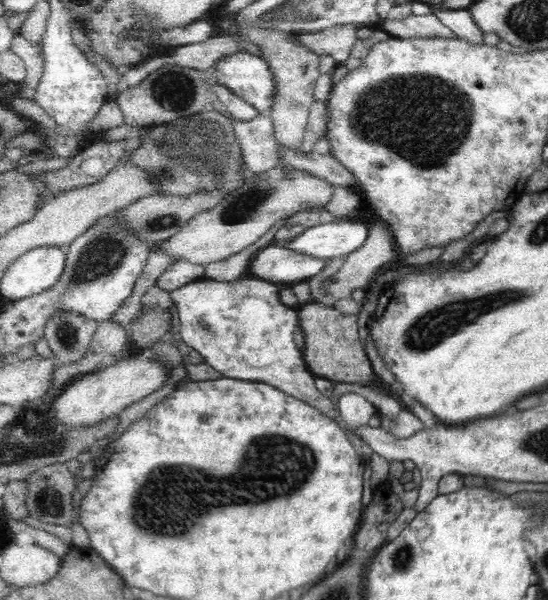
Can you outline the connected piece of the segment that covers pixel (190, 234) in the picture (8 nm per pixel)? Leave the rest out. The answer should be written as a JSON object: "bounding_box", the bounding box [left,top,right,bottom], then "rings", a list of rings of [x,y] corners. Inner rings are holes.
{"bounding_box":[153,164,335,266],"rings":[[[278,164],[260,173],[247,173],[236,189],[226,194],[215,208],[194,214],[177,234],[153,246],[153,251],[165,249],[171,255],[177,255],[177,260],[187,258],[205,266],[251,246],[283,218],[307,211],[307,208],[325,208],[335,196],[335,185],[327,179],[305,169],[289,165],[283,168]]]}

